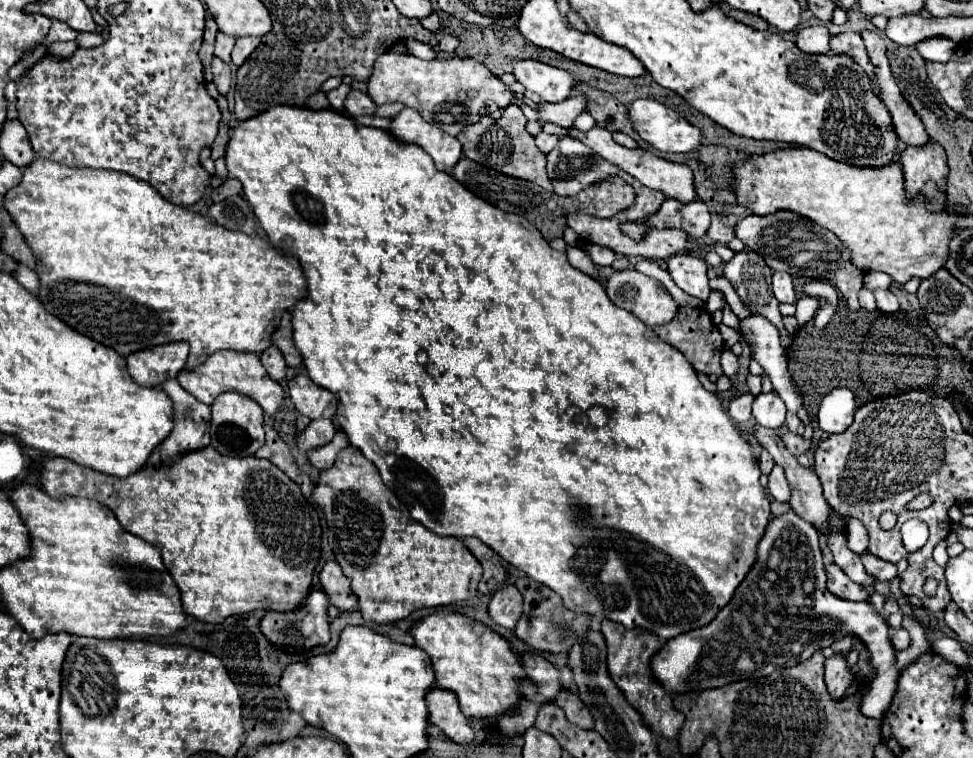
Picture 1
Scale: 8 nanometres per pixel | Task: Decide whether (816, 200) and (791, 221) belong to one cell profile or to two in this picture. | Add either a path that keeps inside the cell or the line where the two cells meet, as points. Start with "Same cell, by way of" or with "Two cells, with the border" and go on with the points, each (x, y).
Two cells, with the border (753, 213), (767, 215), (777, 212), (777, 210), (790, 210), (814, 220), (819, 226), (824, 226), (837, 235)

